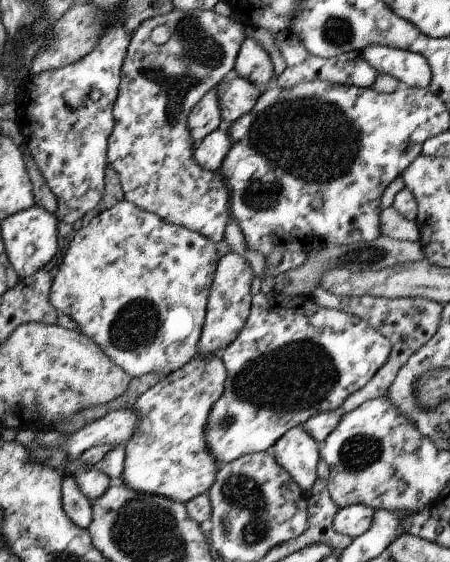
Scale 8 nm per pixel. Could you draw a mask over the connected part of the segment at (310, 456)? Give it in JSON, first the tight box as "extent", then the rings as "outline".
{"extent":[272,425,320,491],"outline":[[[303,425],[291,428],[282,439],[272,447],[275,459],[283,469],[287,469],[294,477],[296,482],[307,491],[318,478],[318,464],[319,464],[319,447],[320,442],[315,441],[305,430]]]}

